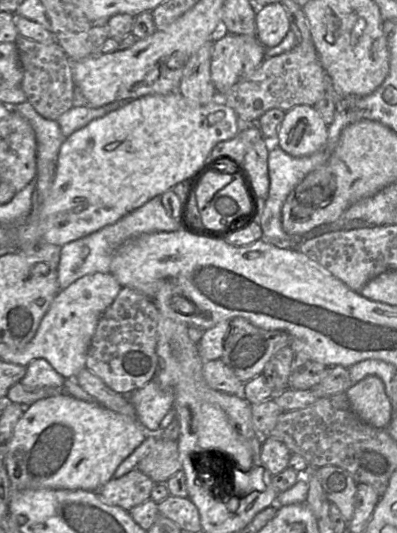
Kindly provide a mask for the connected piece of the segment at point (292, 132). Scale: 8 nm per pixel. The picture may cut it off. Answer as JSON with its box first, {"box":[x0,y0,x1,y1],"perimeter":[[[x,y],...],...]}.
{"box":[278,105,328,157],"perimeter":[[[297,105],[285,112],[278,128],[278,146],[293,157],[321,150],[328,139],[328,125],[314,106]]]}

